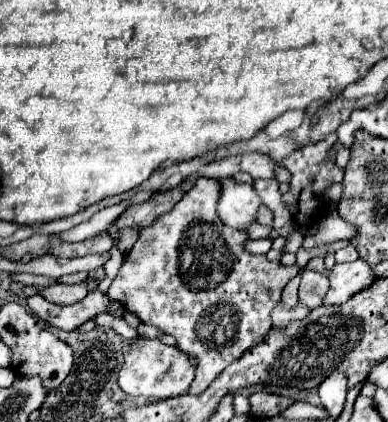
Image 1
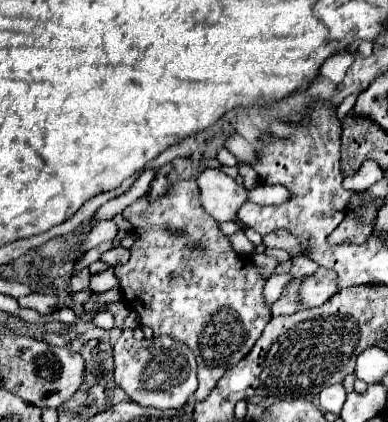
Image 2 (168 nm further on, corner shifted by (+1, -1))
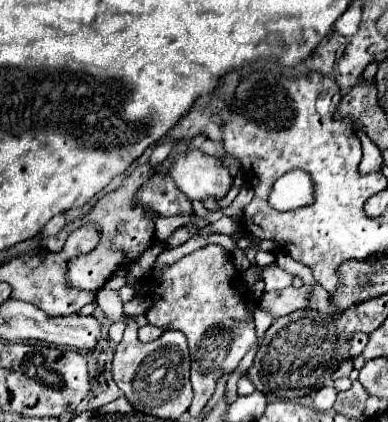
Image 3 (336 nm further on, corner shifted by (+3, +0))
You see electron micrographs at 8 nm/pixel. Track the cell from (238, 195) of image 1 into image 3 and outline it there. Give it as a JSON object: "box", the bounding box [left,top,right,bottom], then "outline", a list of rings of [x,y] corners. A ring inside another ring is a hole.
{"box":[171,149,231,201],"outline":[[[187,149],[171,167],[171,177],[191,201],[221,201],[231,187],[231,175],[219,159]]]}

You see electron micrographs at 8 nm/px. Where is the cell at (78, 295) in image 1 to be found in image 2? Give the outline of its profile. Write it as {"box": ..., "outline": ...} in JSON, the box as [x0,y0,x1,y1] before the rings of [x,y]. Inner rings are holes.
{"box":[71,268,91,292],"outline":[[[87,268],[73,272],[73,278],[71,278],[71,288],[73,288],[75,292],[85,290],[85,288],[89,286],[89,278],[91,278],[91,272],[89,272]]]}

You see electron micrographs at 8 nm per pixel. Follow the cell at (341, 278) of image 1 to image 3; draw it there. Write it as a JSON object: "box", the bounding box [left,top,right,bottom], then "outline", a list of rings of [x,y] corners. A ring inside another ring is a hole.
{"box":[259,285,311,319],"outline":[[[303,285],[303,287],[287,287],[283,291],[271,291],[271,293],[263,293],[259,299],[259,305],[269,309],[271,315],[275,319],[289,315],[297,309],[303,309],[309,305],[311,299],[311,287]]]}

